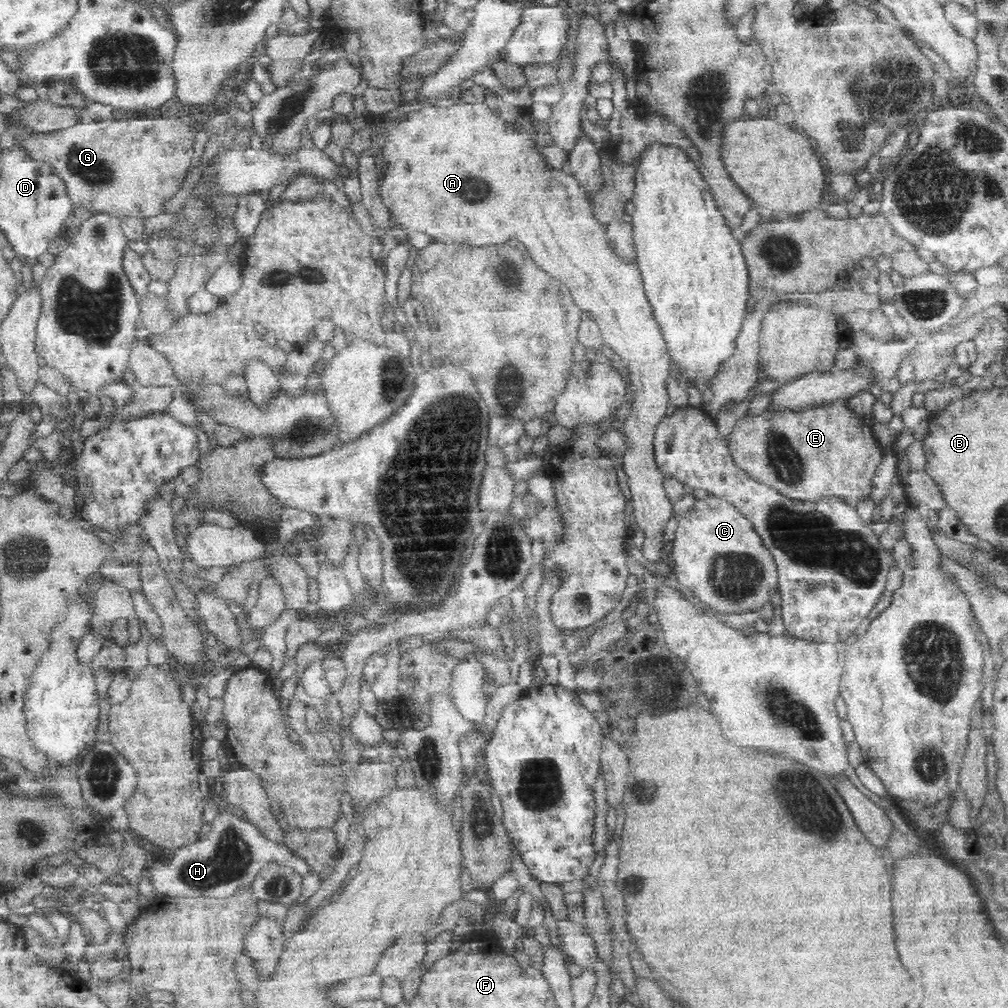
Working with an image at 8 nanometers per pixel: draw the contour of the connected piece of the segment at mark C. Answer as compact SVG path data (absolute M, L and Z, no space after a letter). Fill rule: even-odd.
M708 495L704 500L696 499L694 504L678 518L675 538L672 542L672 571L682 586L689 588L701 606L717 615L757 611L776 594L778 588L778 567L772 552L764 546L751 520L733 504L723 498Z

